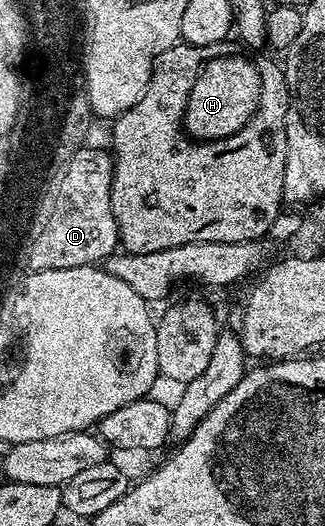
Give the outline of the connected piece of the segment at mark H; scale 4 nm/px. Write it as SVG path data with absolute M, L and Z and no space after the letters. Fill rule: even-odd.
M232 53L214 58L202 66L184 110L185 134L197 142L212 142L232 136L257 111L261 100L261 75L255 62Z

